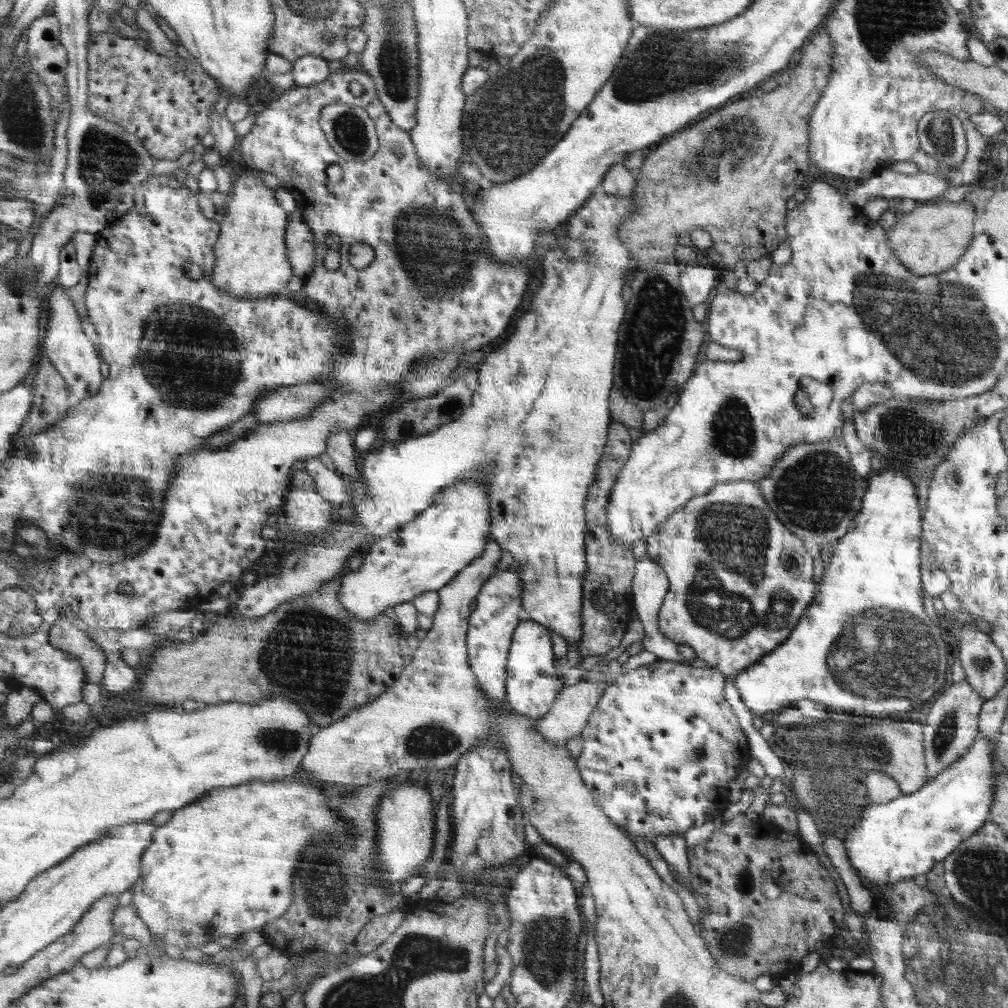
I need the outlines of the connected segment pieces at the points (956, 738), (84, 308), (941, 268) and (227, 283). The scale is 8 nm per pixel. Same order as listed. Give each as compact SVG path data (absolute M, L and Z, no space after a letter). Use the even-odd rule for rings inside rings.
M967 678L961 682L953 682L947 690L937 694L935 700L931 700L931 712L925 716L923 724L923 742L927 744L927 778L935 778L939 772L943 772L947 766L951 766L959 756L963 756L969 746L975 742L979 734L979 716L985 704L985 698L971 688Z
M77 232L71 240L71 244L75 244L77 248L77 256L79 256L79 264L83 268L83 280L69 288L67 292L71 294L71 300L75 302L75 306L79 308L79 314L81 318L89 318L89 304L87 304L87 284L89 284L89 278L91 278L91 262L93 262L93 254L95 254L95 248L97 248L97 234L91 234L91 232Z
M935 198L897 218L891 230L887 230L887 246L915 276L941 274L951 270L951 266L955 266L965 254L973 238L973 222L975 216L971 202L945 202L943 198Z
M235 176L231 198L221 212L221 236L215 244L215 270L211 282L233 298L261 300L287 294L287 284L295 270L287 252L289 214L277 204L275 190L267 188L257 176Z

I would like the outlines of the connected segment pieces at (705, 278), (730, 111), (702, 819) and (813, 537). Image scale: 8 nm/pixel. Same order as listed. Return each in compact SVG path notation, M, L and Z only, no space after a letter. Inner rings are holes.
M703 260L697 266L681 268L679 284L681 284L681 292L685 294L685 298L691 306L699 306L703 302L707 304L713 290L717 288L717 284L713 280L713 268L707 266Z
M825 28L825 30L817 32L817 34L809 40L809 44L803 48L801 60L799 60L799 64L793 68L793 74L789 74L789 82L787 82L787 84L777 86L775 90L771 90L771 92L767 92L767 94L763 94L763 96L759 96L759 98L757 98L757 96L749 96L749 98L745 98L745 100L727 104L727 106L723 106L721 110L717 110L717 112L705 116L705 118L699 120L697 124L689 126L687 130L683 130L683 132L679 132L679 134L671 136L671 138L667 138L663 144L659 144L659 146L655 146L651 152L647 152L647 156L645 156L641 168L639 168L637 174L635 174L637 184L635 184L635 192L633 192L633 196L631 196L631 204L633 204L631 214L627 214L627 216L619 222L619 226L617 226L617 236L619 236L621 244L623 244L627 250L631 250L631 256L635 258L635 266L645 268L645 266L651 266L651 264L657 264L657 262L667 260L667 256L673 252L675 238L671 238L671 242L669 242L669 240L665 242L665 232L669 232L671 236L677 236L677 234L681 234L681 232L691 232L691 230L695 230L695 228L703 228L703 230L711 236L713 248L715 248L717 254L721 256L721 266L727 268L727 270L731 270L731 268L735 266L735 262L749 264L749 260L759 260L761 256L769 256L769 254L779 246L779 242L785 240L785 232L787 232L787 230L783 230L783 218L787 218L785 212L789 212L789 210L785 208L785 200L787 200L787 198L801 186L801 182L805 180L805 174L807 174L807 168L809 168L809 160L807 160L809 124L807 124L807 120L811 118L811 110L815 110L815 106L817 106L817 102L819 102L819 98L821 98L821 94L823 94L827 82L829 82L829 76L831 76L833 70L835 70L835 68L833 68L833 60L835 60L835 42L831 40L829 30ZM775 164L785 164L785 166L787 166L787 174L785 174L783 178L773 178L771 172L773 172L773 166L775 166Z
M655 660L647 666L639 666L627 674L621 674L619 678L611 680L611 684L605 688L599 704L591 712L591 718L589 718L585 730L579 734L583 738L583 750L577 756L577 766L581 770L585 786L591 790L597 804L603 808L607 818L611 818L611 822L617 828L621 828L623 832L627 832L631 836L645 836L655 842L655 838L663 838L669 834L685 838L685 832L691 830L693 826L703 826L707 820L721 816L721 812L727 806L729 780L735 778L735 774L737 774L737 770L741 770L741 766L747 766L751 762L751 752L749 752L747 740L743 736L743 730L739 730L737 716L731 712L731 706L725 700L723 688L725 688L725 674L717 672L715 668L691 668L691 666L681 666L679 662L663 662L663 660Z
M837 440L789 448L783 460L773 466L771 474L757 484L759 492L763 492L763 500L767 500L767 506L771 506L779 522L815 548L833 544L847 534L869 486L867 480L851 470L847 448Z

